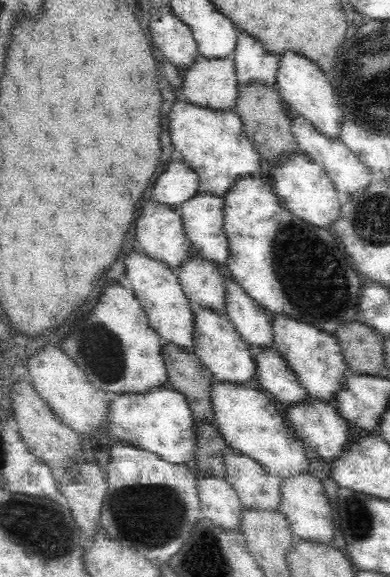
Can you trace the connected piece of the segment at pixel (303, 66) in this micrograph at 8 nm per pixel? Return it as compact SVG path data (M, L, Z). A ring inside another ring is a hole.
M294 51L283 52L278 61L274 87L281 100L288 102L294 110L306 117L318 131L327 137L338 137L344 116L334 96L334 88L330 86L326 72L307 56Z

